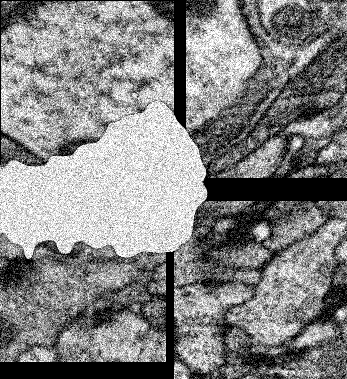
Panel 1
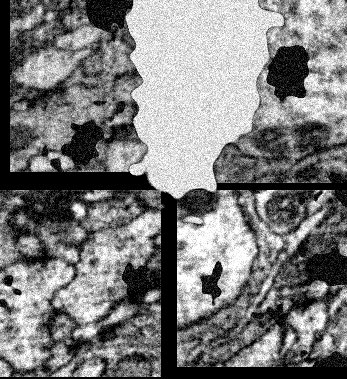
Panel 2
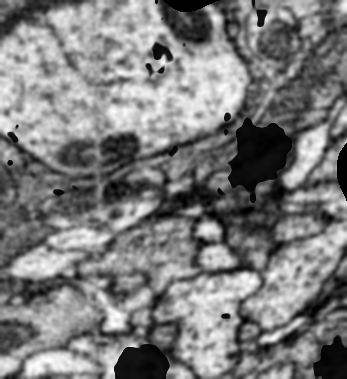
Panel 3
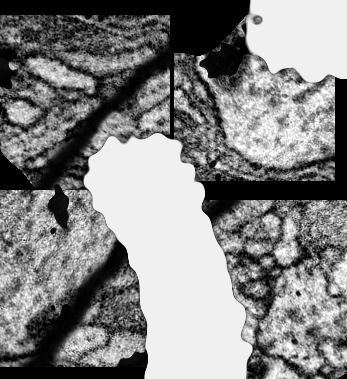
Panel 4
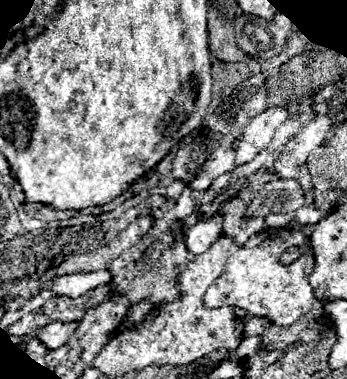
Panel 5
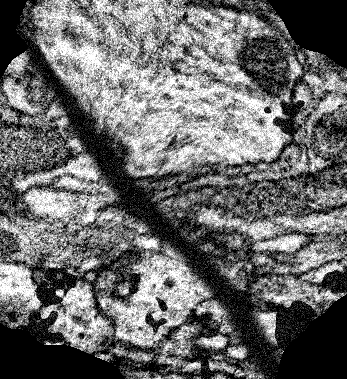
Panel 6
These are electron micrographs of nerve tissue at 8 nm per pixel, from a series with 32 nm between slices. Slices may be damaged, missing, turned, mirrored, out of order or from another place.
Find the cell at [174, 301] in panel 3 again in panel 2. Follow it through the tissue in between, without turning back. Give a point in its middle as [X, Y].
[20, 299]

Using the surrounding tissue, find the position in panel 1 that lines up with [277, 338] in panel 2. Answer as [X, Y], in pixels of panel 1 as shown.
[283, 144]

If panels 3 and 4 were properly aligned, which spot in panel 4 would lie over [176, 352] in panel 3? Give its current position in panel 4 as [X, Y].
[258, 311]

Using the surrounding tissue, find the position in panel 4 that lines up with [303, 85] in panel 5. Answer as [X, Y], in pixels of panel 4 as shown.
[139, 323]

